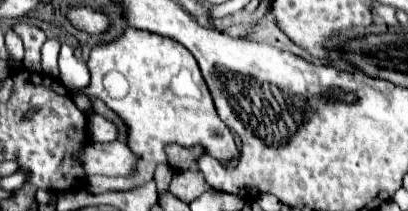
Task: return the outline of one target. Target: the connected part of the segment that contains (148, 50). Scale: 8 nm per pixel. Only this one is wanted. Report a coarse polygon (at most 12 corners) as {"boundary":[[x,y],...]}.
{"boundary":[[127,27],[93,45],[91,83],[129,125],[129,179],[89,193],[133,189],[167,163],[167,143],[239,155],[195,57]]}

